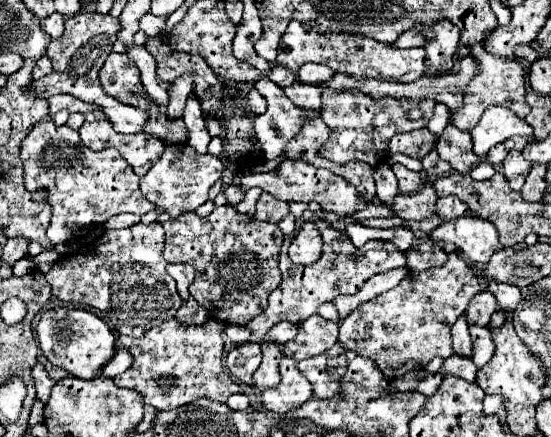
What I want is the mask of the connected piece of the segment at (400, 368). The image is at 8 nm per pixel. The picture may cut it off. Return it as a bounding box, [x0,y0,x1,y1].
[297,252,481,398]

